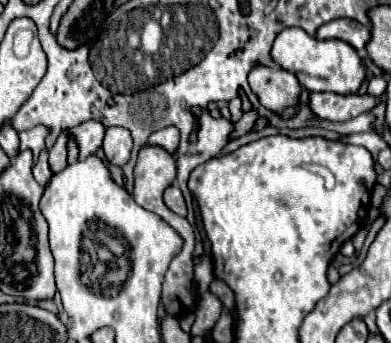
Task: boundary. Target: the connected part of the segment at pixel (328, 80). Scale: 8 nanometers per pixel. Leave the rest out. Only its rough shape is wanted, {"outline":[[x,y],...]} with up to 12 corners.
{"outline":[[285,28],[271,58],[311,92],[355,94],[365,66],[347,42]]}

